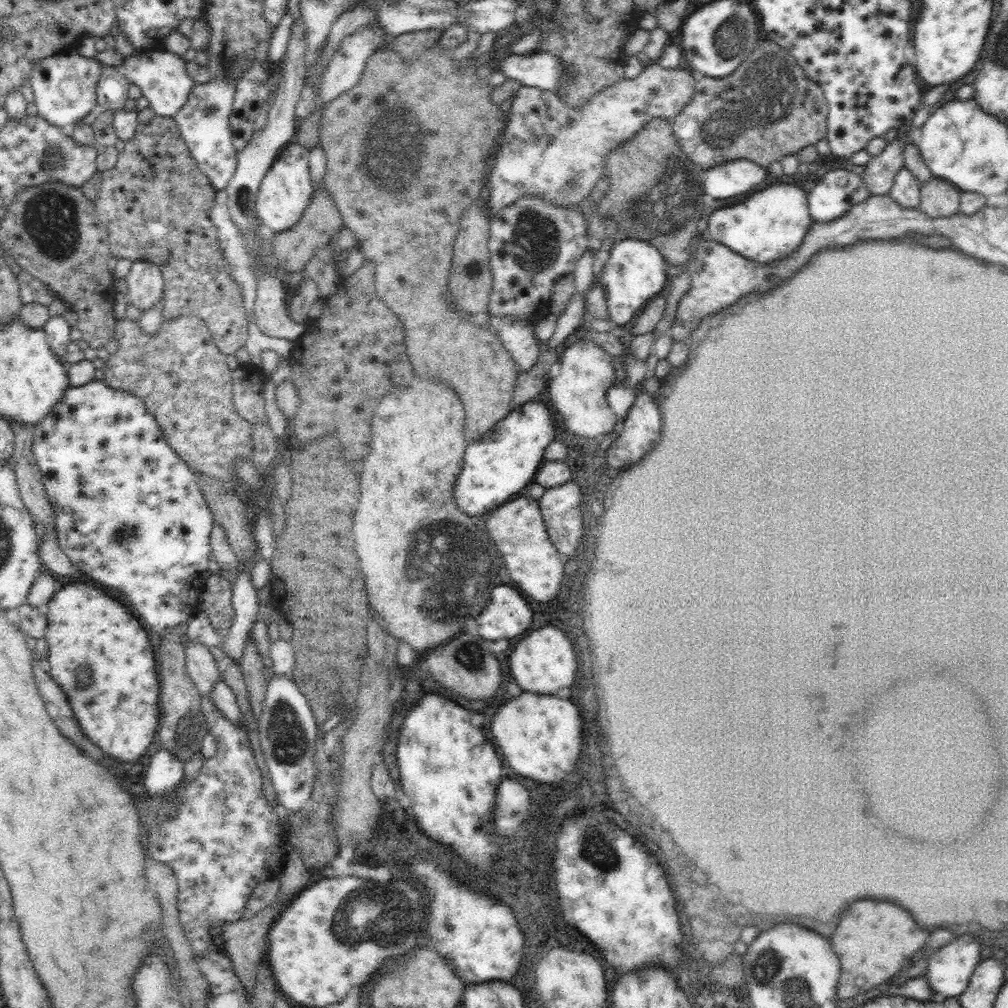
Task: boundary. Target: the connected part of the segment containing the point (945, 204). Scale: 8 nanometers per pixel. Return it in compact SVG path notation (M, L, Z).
M933 176L921 185L920 209L931 219L956 214L961 191L952 182Z

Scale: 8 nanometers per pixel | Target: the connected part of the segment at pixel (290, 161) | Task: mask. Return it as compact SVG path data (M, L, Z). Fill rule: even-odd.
M290 142L281 148L272 168L264 175L255 202L257 215L270 233L290 230L301 219L314 191L308 169L309 147Z

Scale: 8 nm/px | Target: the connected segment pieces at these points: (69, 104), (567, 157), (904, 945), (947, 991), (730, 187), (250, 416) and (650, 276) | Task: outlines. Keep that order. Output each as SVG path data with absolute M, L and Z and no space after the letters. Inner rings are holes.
M76 47L66 51L59 50L59 53L41 58L33 68L30 80L37 113L50 124L59 127L78 124L90 111L98 107L97 85L102 69L103 63L83 56Z
M658 63L654 65L645 66L644 70L633 80L621 79L616 82L612 87L602 89L602 91L596 93L586 104L583 106L567 106L560 98L558 92L539 90L532 86L522 86L517 91L515 96L506 104L506 117L507 125L499 140L499 146L495 150L495 155L490 158L490 168L488 169L486 184L489 186L489 199L485 203L487 210L491 212L497 212L502 210L505 206L516 202L519 198L527 196L527 194L537 194L537 196L543 196L547 200L551 200L556 206L575 206L580 207L581 202L586 200L596 183L602 176L606 175L605 164L607 161L608 153L615 148L620 148L627 140L630 140L651 118L666 118L670 121L675 116L681 113L681 110L692 100L694 94L695 77L692 75L691 70L679 69L666 69L660 66Z
M858 900L854 902L842 916L834 936L832 946L840 958L840 980L838 980L837 997L854 998L854 996L870 991L874 986L888 982L894 976L906 958L910 958L928 938L912 916L888 902L876 900Z
M970 934L960 936L930 956L924 976L935 990L935 999L958 998L981 960L980 942Z
M746 159L729 160L703 171L703 184L706 196L730 198L746 194L762 184L768 176L768 170Z
M251 363L233 371L233 401L236 412L250 425L269 425L264 409L264 373Z
M622 240L614 243L598 278L598 282L606 291L610 320L617 322L620 326L634 320L636 312L642 310L666 284L668 266L662 253L648 242Z

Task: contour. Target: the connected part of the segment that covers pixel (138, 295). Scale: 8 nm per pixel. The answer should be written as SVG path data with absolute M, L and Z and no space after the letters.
M135 260L126 278L129 305L146 312L157 304L164 294L163 274L153 262Z

